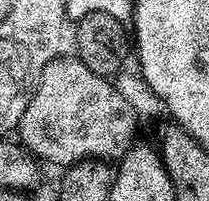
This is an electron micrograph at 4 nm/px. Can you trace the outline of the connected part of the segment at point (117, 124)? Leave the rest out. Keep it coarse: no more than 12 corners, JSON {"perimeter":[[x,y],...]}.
{"perimeter":[[81,59],[43,69],[18,140],[61,169],[121,161],[132,105]]}

